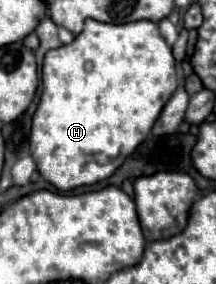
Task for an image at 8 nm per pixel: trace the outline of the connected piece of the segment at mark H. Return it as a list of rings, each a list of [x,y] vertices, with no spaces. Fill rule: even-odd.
[[[87,19],[83,31],[73,39],[73,43],[45,53],[41,79],[43,91],[33,115],[29,139],[31,155],[39,165],[41,177],[61,191],[93,185],[111,177],[113,171],[139,147],[139,143],[145,141],[163,105],[177,89],[175,57],[171,47],[161,37],[157,23],[147,19],[125,25]]]

